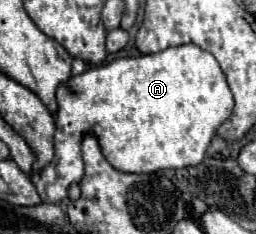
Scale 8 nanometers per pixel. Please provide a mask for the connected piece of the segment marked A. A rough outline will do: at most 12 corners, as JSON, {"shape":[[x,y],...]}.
{"shape":[[195,44],[85,70],[57,88],[61,202],[93,134],[127,174],[187,168],[233,110]]}

